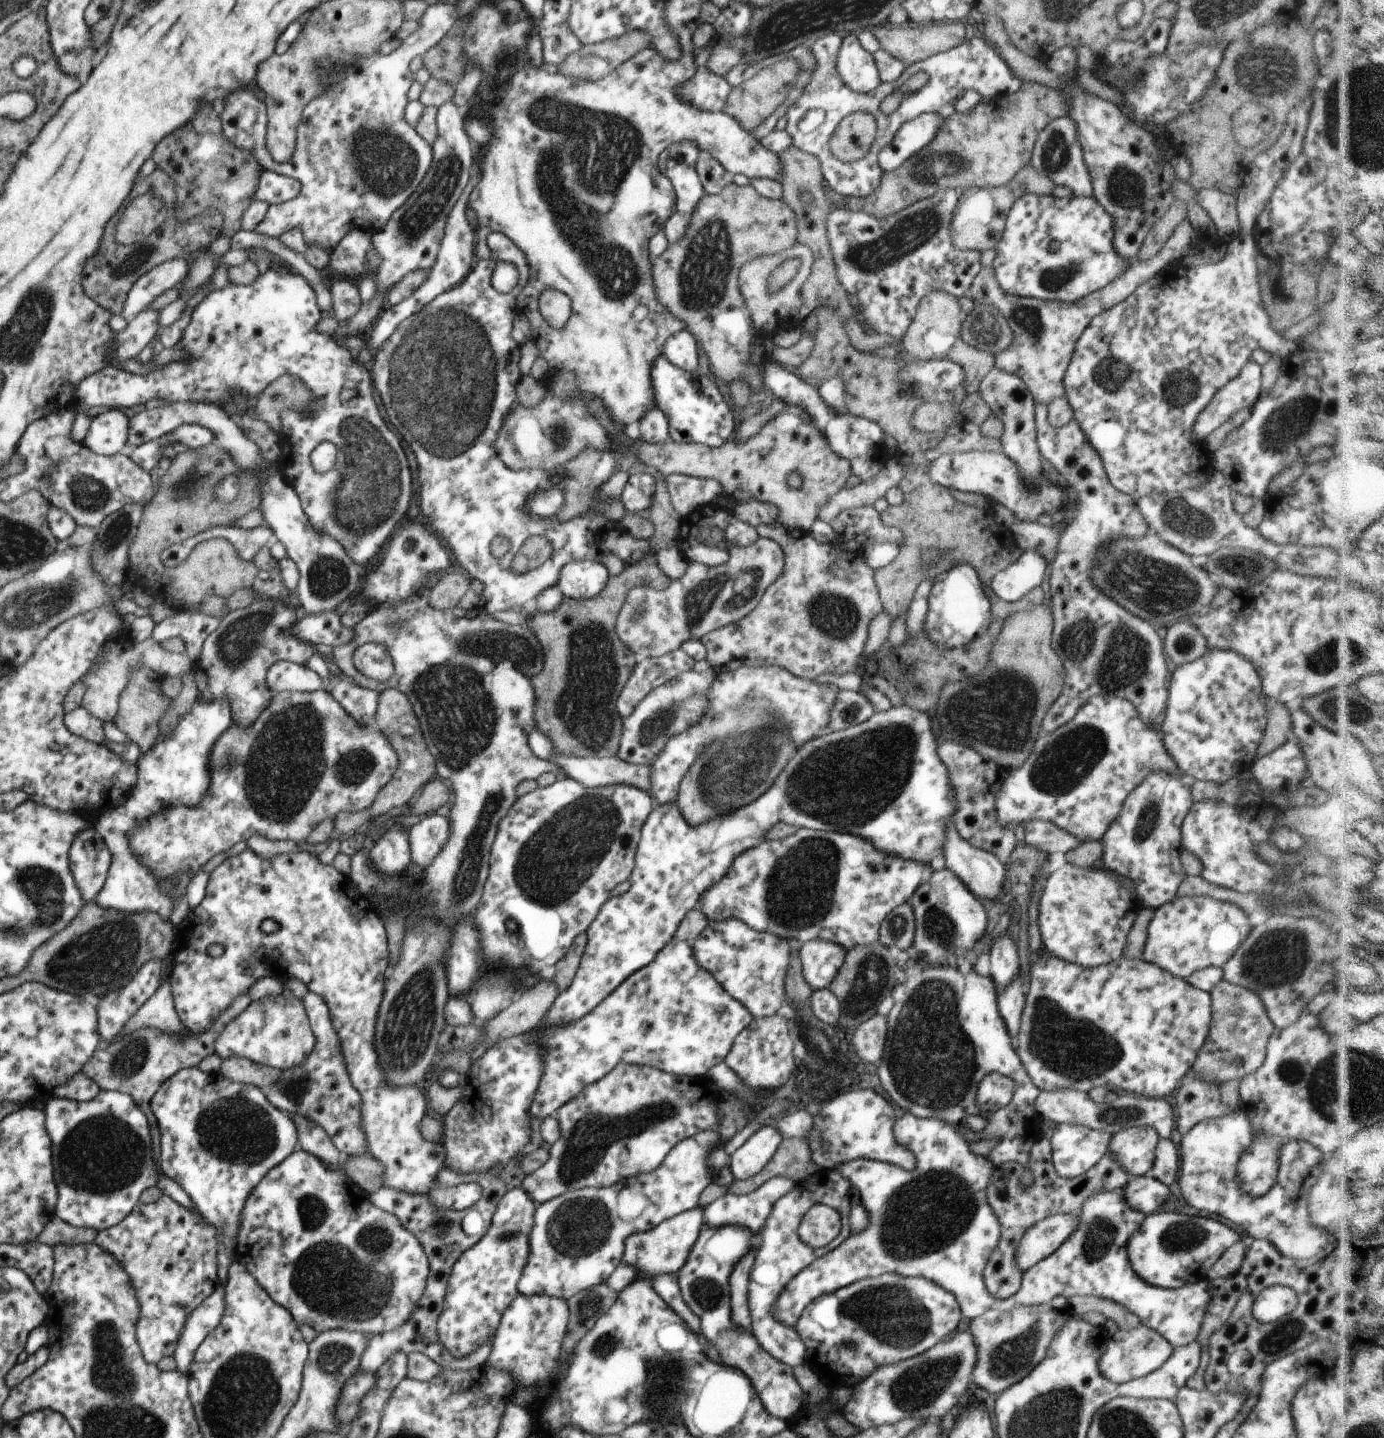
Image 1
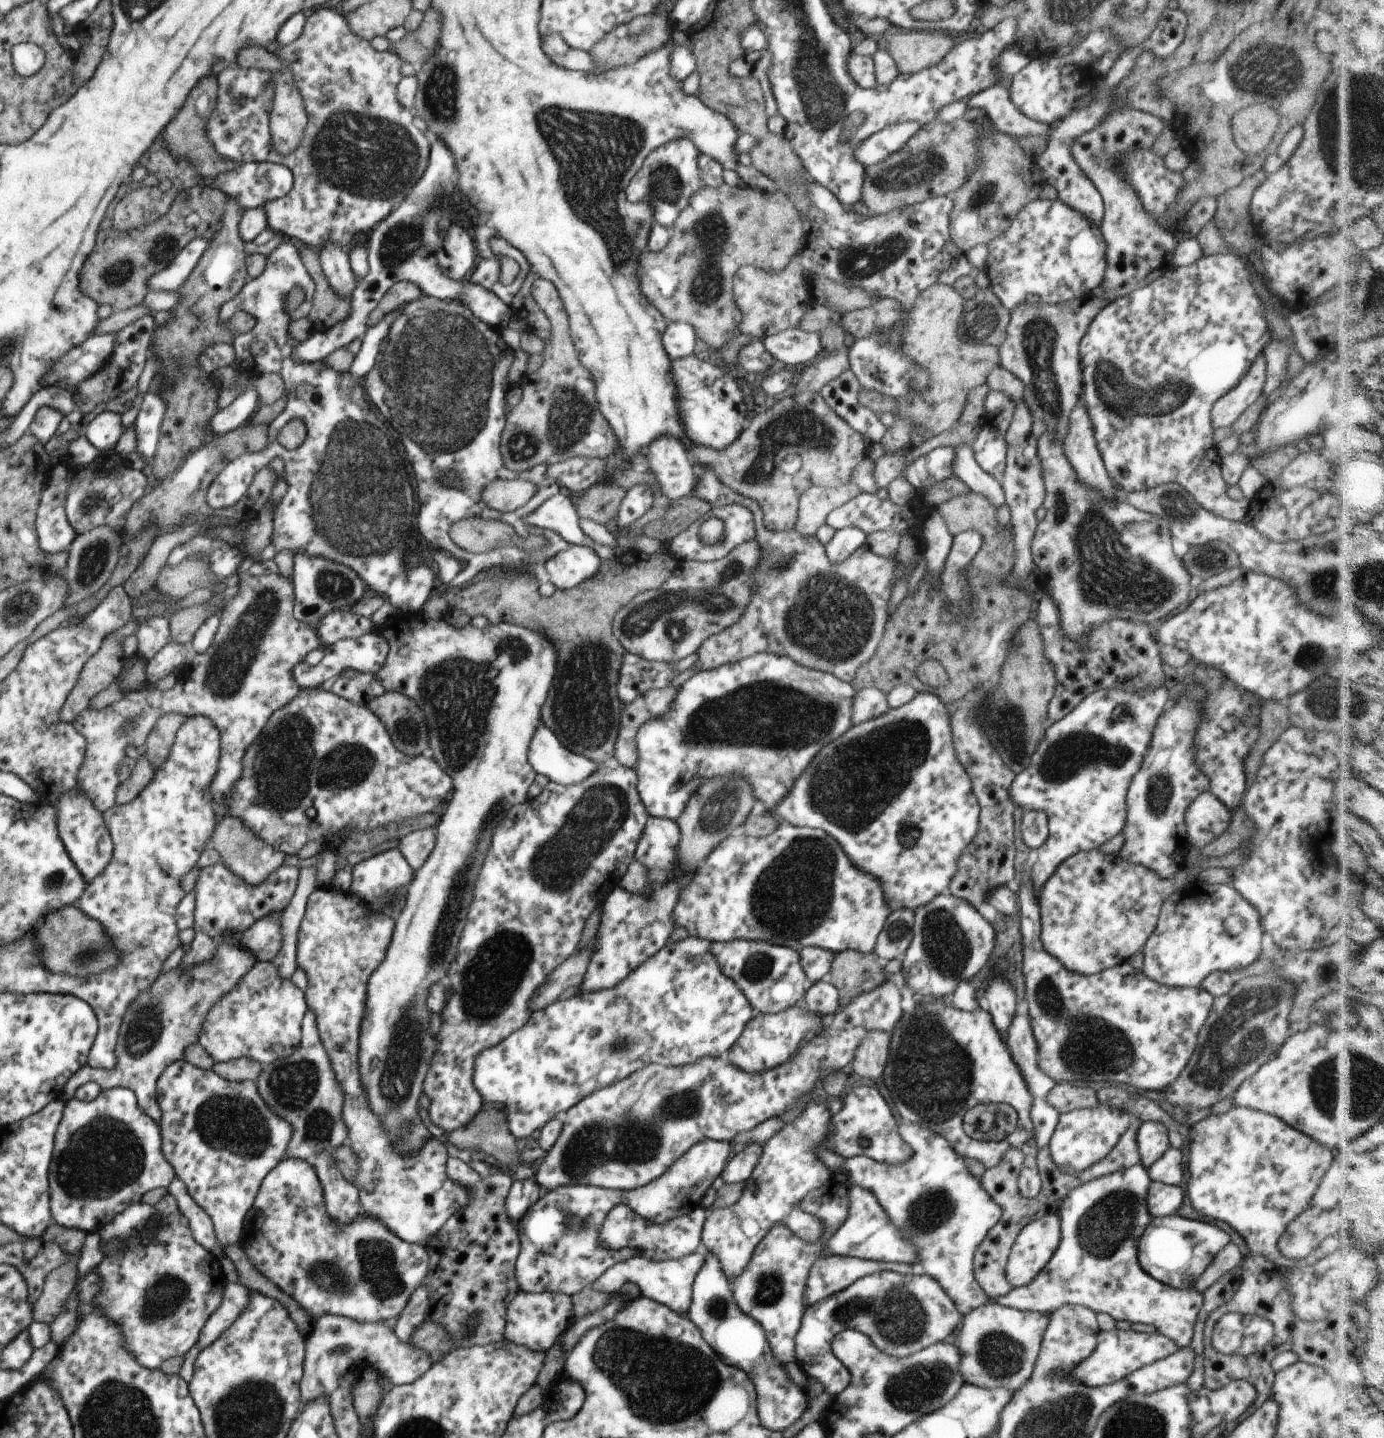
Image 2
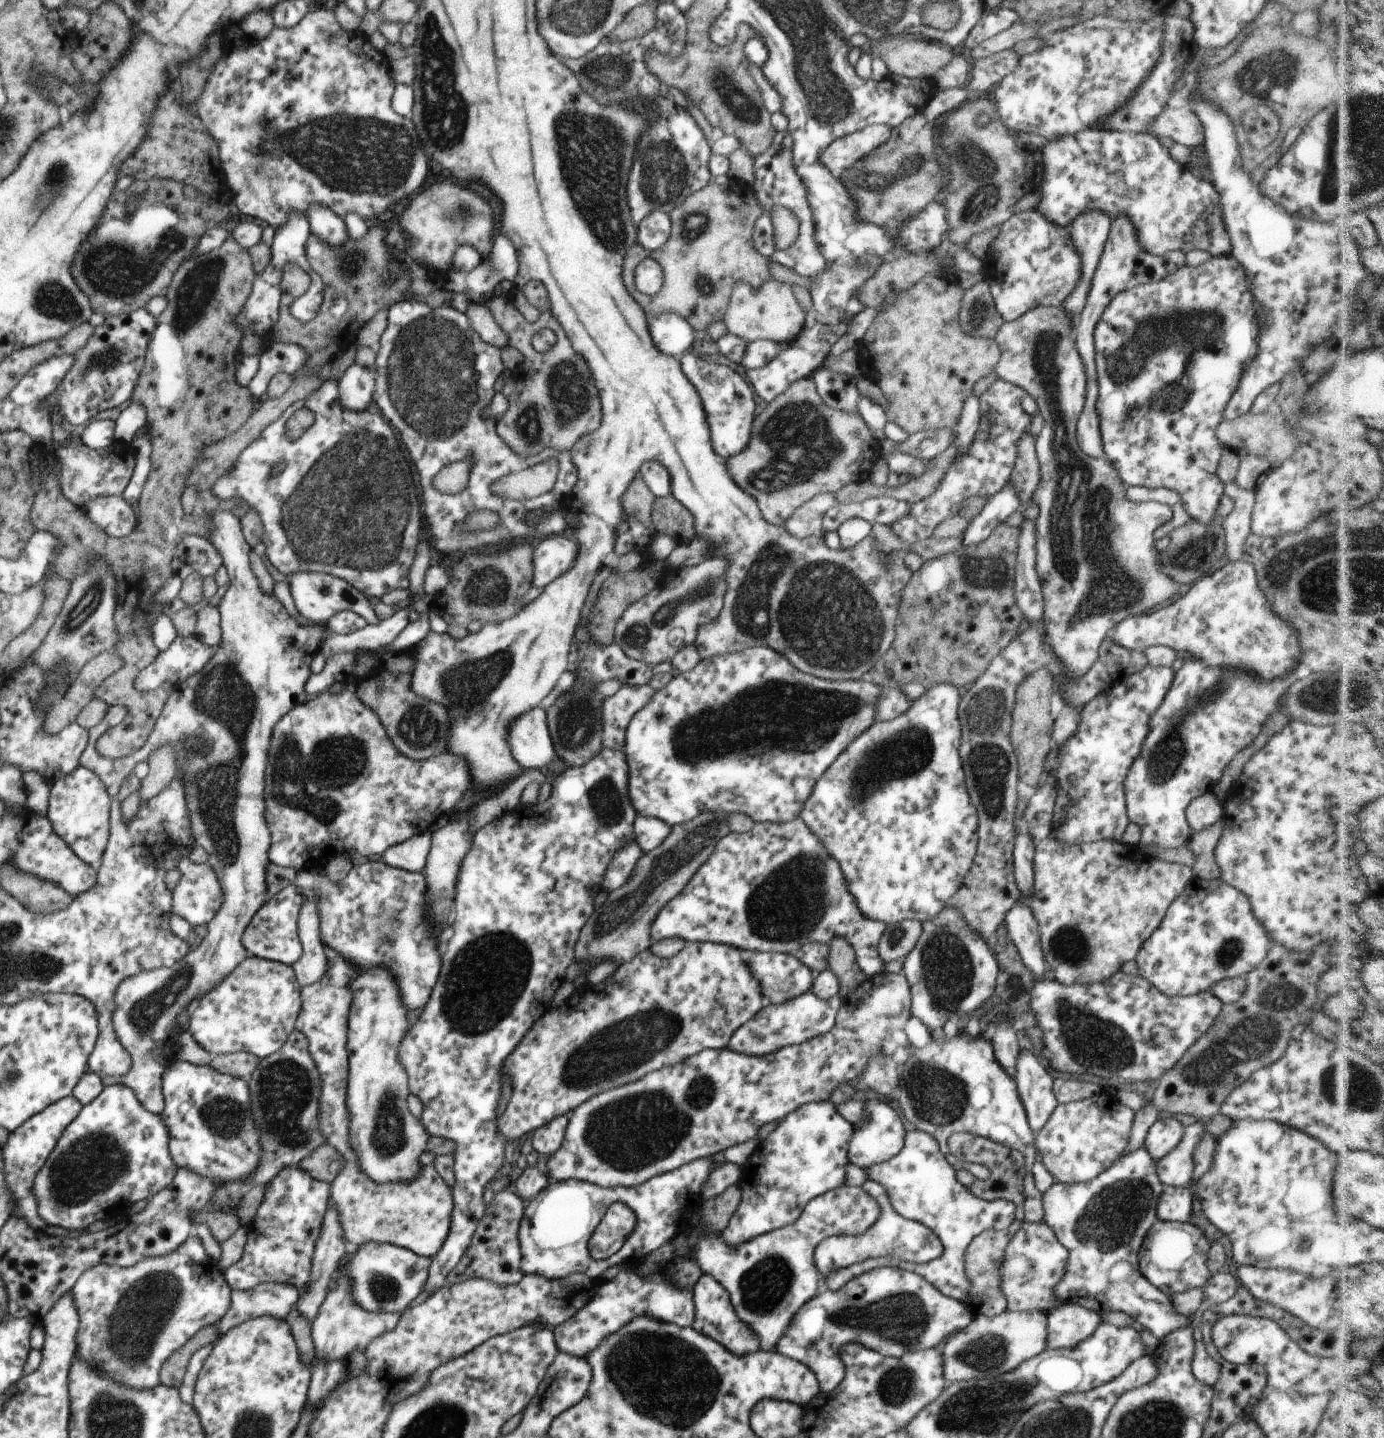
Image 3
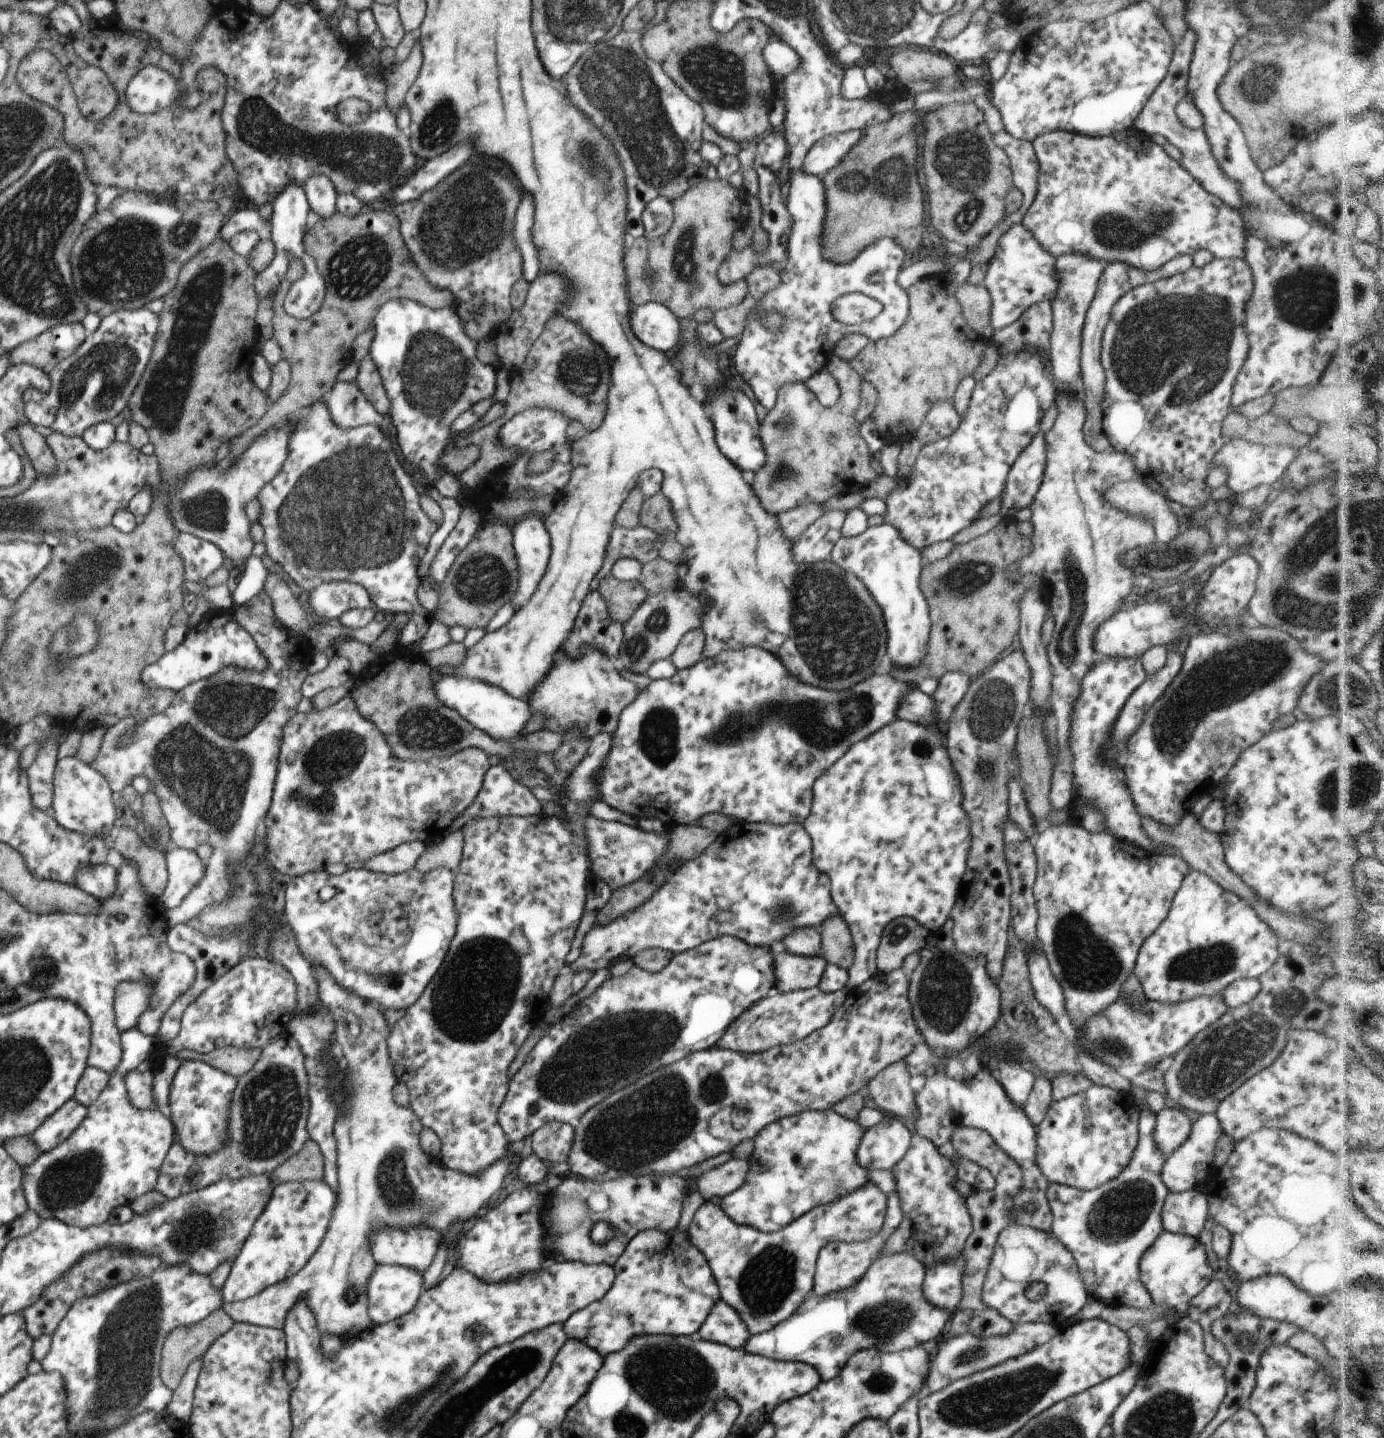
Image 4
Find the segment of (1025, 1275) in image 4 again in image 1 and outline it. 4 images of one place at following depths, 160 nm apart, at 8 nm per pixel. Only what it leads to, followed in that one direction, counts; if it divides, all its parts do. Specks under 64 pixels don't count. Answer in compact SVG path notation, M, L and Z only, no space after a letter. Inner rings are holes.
M1055 1213L1037 1221L1021 1237L1014 1254L1017 1268L1021 1272L1048 1257L1075 1230L1078 1215Z

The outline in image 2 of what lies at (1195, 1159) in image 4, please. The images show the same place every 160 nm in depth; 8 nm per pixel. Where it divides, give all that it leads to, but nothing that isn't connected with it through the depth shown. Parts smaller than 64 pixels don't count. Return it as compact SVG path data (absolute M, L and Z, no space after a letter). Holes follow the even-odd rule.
M1171 1146L1147 1169L1151 1181L1159 1181L1166 1185L1181 1186L1183 1184L1183 1154L1178 1148Z

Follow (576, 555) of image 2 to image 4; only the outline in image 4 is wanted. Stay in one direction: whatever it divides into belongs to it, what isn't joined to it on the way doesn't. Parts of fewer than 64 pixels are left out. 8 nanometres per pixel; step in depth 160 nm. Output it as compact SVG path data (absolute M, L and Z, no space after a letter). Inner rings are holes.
M528 514L511 525L512 547L518 566L518 585L510 600L514 612L525 605L536 589L551 556L550 538L542 523L543 516Z

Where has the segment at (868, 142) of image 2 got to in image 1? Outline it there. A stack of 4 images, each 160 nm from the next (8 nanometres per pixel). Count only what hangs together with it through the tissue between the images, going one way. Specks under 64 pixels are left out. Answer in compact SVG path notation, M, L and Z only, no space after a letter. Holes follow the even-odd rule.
M945 111L916 116L901 125L891 142L877 153L877 162L883 173L897 170L905 159L922 151L937 134L946 120Z

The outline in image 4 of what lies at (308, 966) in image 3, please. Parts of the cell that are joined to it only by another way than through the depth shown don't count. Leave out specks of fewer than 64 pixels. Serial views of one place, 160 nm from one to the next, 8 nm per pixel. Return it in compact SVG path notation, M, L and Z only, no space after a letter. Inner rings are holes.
M319 965L312 966L312 975L316 980L318 1000L329 1009L334 1018L333 1038L342 1060L344 1070L344 1093L340 1098L340 1115L334 1122L333 1136L336 1142L336 1165L338 1192L335 1193L336 1202L332 1208L331 1220L326 1231L319 1237L317 1250L305 1263L305 1266L289 1278L276 1282L249 1298L222 1303L220 1306L227 1316L235 1323L251 1323L260 1327L283 1329L286 1314L299 1299L303 1299L315 1317L316 1328L319 1334L339 1337L347 1336L349 1328L357 1332L367 1330L375 1324L368 1315L366 1301L366 1284L376 1265L369 1250L368 1234L382 1226L410 1227L413 1225L427 1225L440 1232L440 1242L434 1254L432 1263L423 1271L423 1288L430 1289L439 1280L437 1276L443 1270L447 1260L447 1242L444 1232L449 1223L461 1221L464 1223L485 1201L501 1188L501 1184L513 1175L515 1158L506 1148L506 1154L483 1169L478 1175L466 1175L444 1167L435 1159L429 1158L419 1146L418 1136L422 1129L419 1119L413 1114L409 1106L403 1107L393 1101L391 1088L396 1082L392 1064L388 1057L386 1038L390 1033L390 1026L385 1023L381 1008L377 1003L371 1002L354 992L338 987L331 973Z

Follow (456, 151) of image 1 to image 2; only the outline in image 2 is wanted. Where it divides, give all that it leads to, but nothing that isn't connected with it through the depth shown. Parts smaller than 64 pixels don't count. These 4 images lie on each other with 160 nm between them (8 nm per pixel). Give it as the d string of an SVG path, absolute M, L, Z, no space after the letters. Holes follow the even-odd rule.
M435 137L430 142L428 163L421 178L407 193L407 196L396 209L393 209L373 228L367 242L367 274L356 281L350 294L350 307L342 321L333 323L325 330L315 329L310 338L301 341L293 350L292 357L305 362L325 359L328 354L341 347L346 347L355 354L360 347L361 337L368 329L368 314L377 306L383 295L393 284L399 281L411 281L419 286L423 295L438 299L457 299L461 301L474 317L487 323L493 330L499 331L511 318L508 307L503 305L500 297L495 297L485 290L482 283L459 279L454 281L440 272L437 266L435 251L440 247L440 228L443 204L449 199L457 187L457 172L453 154L447 152L445 143Z

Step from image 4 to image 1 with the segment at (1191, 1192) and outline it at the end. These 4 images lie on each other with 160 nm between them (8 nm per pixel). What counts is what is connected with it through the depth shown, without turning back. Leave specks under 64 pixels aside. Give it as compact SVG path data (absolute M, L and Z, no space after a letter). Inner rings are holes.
M1145 1175L1129 1176L1122 1187L1122 1197L1129 1208L1144 1216L1157 1208L1162 1208L1167 1196L1169 1196L1167 1185Z

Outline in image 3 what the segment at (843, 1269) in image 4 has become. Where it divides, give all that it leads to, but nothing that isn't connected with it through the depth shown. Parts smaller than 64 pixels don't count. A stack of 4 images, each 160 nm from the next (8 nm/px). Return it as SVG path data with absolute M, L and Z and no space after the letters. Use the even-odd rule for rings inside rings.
M866 1178L860 1187L875 1199L879 1207L879 1214L876 1221L872 1222L872 1225L864 1233L853 1236L835 1235L825 1237L817 1243L814 1248L813 1260L821 1278L824 1278L826 1274L833 1272L833 1270L842 1269L874 1257L893 1258L907 1263L922 1264L941 1255L941 1243L932 1230L917 1221L907 1220L899 1216L891 1208L887 1193L880 1184Z

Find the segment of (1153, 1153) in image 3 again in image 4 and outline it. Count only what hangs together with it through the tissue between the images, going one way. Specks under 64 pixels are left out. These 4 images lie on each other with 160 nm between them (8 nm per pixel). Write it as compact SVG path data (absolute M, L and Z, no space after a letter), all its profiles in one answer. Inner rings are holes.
M1172 1105L1156 1112L1154 1119L1154 1143L1168 1157L1188 1137L1192 1123L1181 1108Z

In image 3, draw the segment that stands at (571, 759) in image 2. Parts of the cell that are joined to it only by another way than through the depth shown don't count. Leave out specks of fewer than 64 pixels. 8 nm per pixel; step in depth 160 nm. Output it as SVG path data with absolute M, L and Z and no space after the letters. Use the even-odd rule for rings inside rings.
M540 705L517 717L508 730L508 745L517 764L524 769L543 769L550 779L571 766L556 755L544 711Z

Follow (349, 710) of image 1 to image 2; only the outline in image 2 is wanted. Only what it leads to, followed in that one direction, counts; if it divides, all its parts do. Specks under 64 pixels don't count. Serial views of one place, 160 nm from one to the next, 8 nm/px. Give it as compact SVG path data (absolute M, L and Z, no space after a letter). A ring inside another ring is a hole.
M341 673L330 686L335 696L362 707L367 707L373 697L377 698L386 691L371 673L357 673L352 677Z

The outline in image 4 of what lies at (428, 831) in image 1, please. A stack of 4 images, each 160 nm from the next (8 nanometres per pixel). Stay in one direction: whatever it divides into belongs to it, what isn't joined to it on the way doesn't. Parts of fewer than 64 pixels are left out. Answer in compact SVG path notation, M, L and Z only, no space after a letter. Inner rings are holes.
M418 840L401 843L391 850L372 856L362 867L379 874L401 874L414 868L415 860L423 854L425 847L425 844Z

